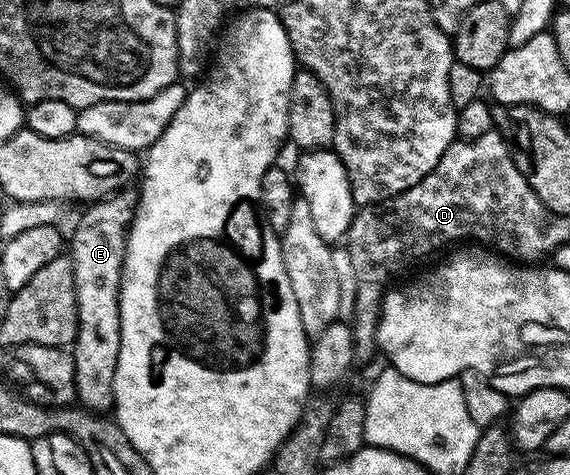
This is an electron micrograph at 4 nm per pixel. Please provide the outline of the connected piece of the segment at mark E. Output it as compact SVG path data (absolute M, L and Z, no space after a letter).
M132 187L123 188L112 196L90 203L89 208L77 220L77 229L73 232L73 241L68 241L67 250L73 262L75 274L75 306L79 314L79 326L71 345L71 355L75 362L75 386L80 407L98 414L105 414L113 408L113 387L115 370L121 345L121 271L125 261L125 239L129 236L129 227L137 213L138 193Z

